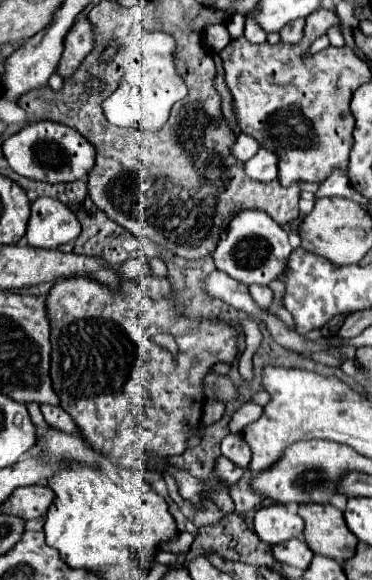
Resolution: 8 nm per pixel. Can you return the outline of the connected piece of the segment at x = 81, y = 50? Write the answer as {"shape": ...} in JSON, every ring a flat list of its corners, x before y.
{"shape":[[78,19,72,29,68,31,64,39,64,53,56,67,56,73,60,77,72,75,72,71,80,65,80,61,92,51,94,47,94,29,88,23,88,19]]}

